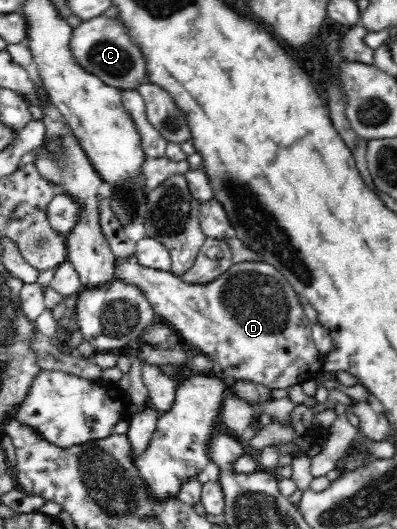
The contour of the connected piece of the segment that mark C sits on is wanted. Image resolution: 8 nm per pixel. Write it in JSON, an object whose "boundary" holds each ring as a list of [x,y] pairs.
{"boundary":[[[99,17],[81,22],[69,38],[72,58],[85,72],[95,75],[105,85],[119,90],[137,89],[146,80],[145,64],[138,47],[130,40],[118,18]]]}

